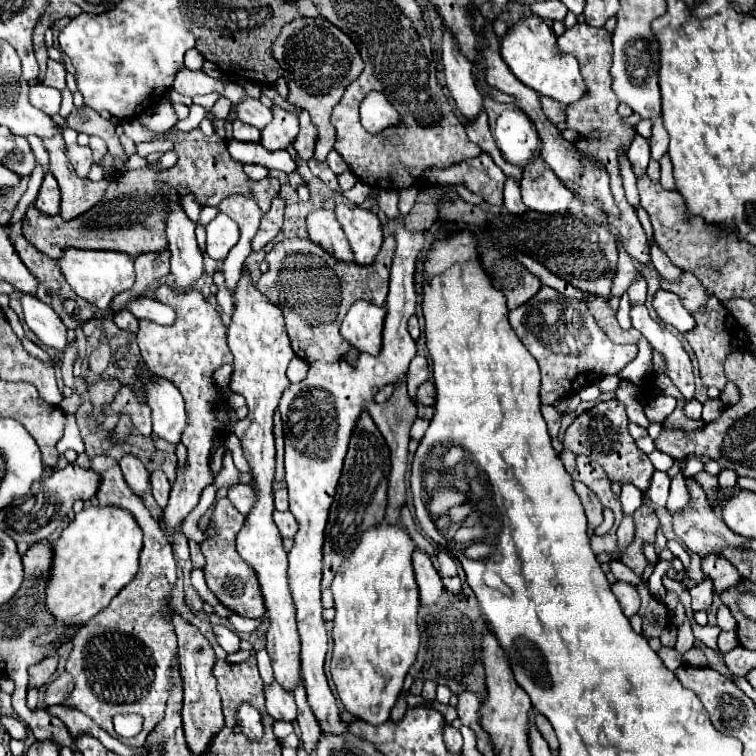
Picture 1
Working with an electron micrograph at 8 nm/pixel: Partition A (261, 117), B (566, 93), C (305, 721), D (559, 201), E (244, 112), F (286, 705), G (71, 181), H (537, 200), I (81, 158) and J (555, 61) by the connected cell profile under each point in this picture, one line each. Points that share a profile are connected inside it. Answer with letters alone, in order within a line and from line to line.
A E
B J
C
D H
F
G
I

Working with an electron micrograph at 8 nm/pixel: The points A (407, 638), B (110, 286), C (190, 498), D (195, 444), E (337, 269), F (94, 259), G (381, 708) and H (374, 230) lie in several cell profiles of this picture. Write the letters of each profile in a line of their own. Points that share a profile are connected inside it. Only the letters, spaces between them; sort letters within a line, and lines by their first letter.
A G
B F
C D
E
H

